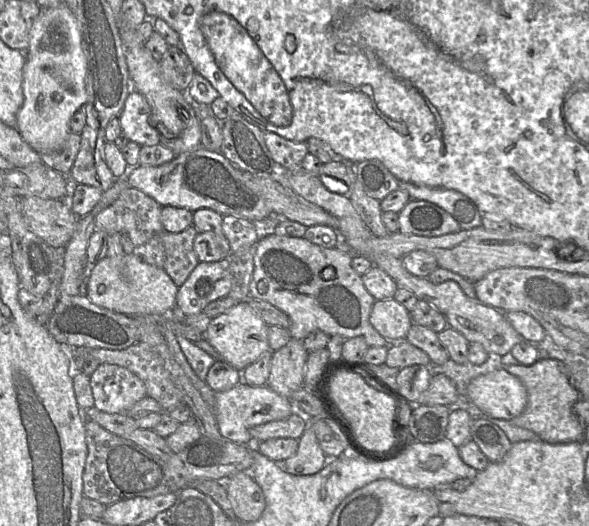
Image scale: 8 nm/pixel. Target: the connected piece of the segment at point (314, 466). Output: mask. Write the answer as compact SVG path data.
M307 427L298 440L297 453L281 465L289 474L304 476L318 473L328 461L329 458L320 447L315 433Z

